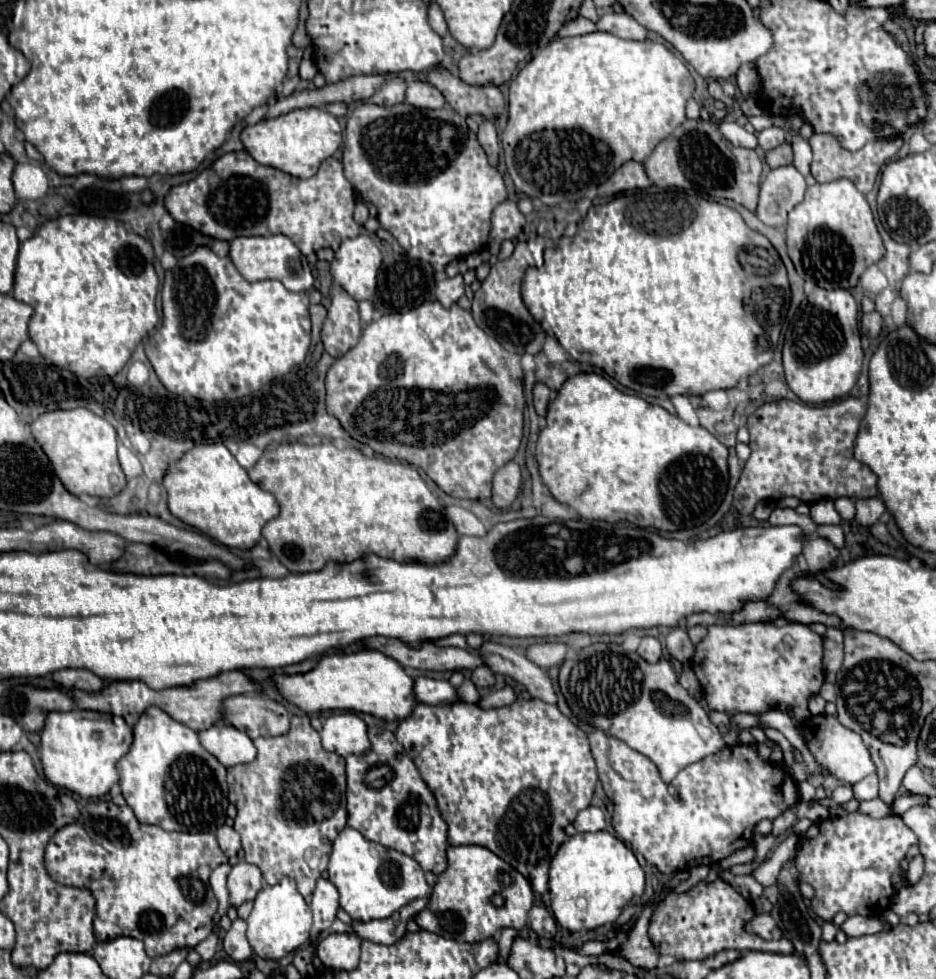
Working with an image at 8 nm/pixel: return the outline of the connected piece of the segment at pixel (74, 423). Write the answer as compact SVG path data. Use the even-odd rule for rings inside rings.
M87 408L53 410L41 414L31 424L31 432L43 452L49 456L55 474L71 494L111 498L125 488L127 480L117 462L117 432L105 418Z

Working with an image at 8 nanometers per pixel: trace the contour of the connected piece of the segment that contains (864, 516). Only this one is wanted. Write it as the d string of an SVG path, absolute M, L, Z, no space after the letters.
M865 498L865 500L857 500L855 502L857 508L857 516L855 520L863 526L871 526L879 520L879 516L885 512L885 504L881 498Z

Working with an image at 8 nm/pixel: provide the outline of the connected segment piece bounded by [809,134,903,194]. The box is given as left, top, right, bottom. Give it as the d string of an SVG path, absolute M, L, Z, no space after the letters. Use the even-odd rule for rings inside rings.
M813 134L809 138L809 144L813 148L813 164L811 164L811 174L815 176L817 182L833 182L839 178L849 178L859 192L867 194L877 180L877 174L881 172L883 164L895 156L895 152L901 148L903 140L901 138L893 138L893 140L883 140L883 142L867 142L861 150L857 152L849 152L845 148L841 148L841 144L837 142L835 136L831 134Z

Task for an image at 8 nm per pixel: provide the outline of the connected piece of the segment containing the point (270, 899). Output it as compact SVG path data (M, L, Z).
M283 878L275 886L265 886L253 900L253 910L247 918L247 940L253 952L263 960L281 960L285 954L305 946L311 930L311 908L297 892L293 878Z

